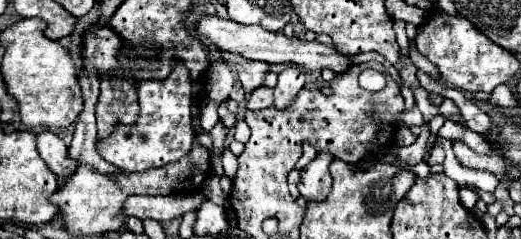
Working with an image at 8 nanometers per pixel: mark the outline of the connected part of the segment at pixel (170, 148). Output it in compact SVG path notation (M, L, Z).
M182 63L174 67L174 75L166 81L142 83L138 89L140 97L140 115L134 125L118 125L114 135L106 143L96 143L98 153L108 163L116 165L122 171L148 171L150 167L162 167L174 159L182 159L190 151L194 133L190 131L190 103L192 87L190 75Z

